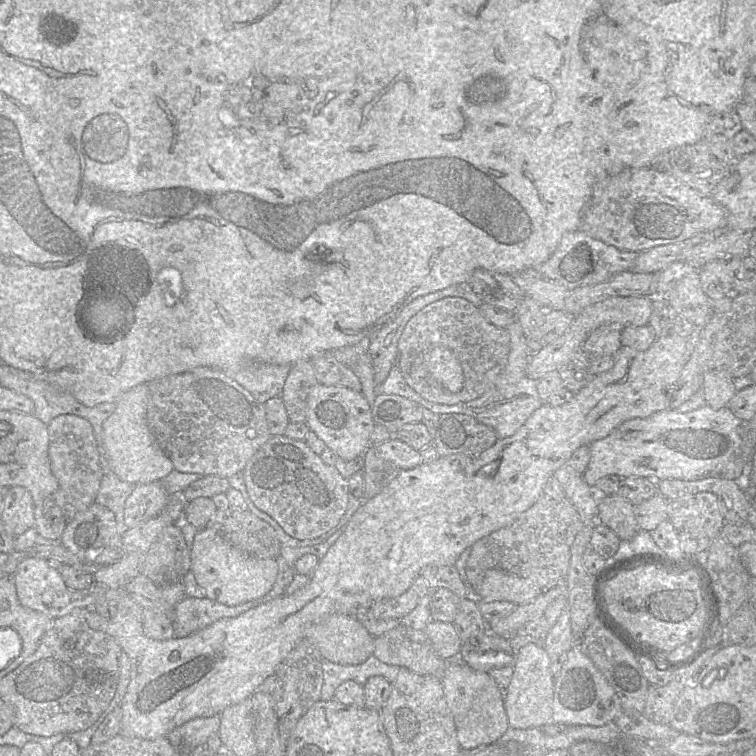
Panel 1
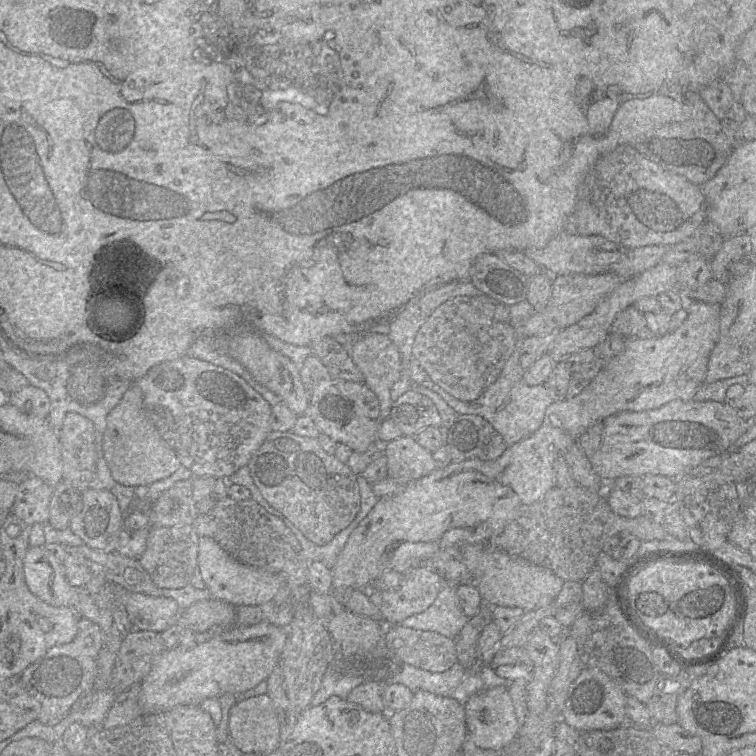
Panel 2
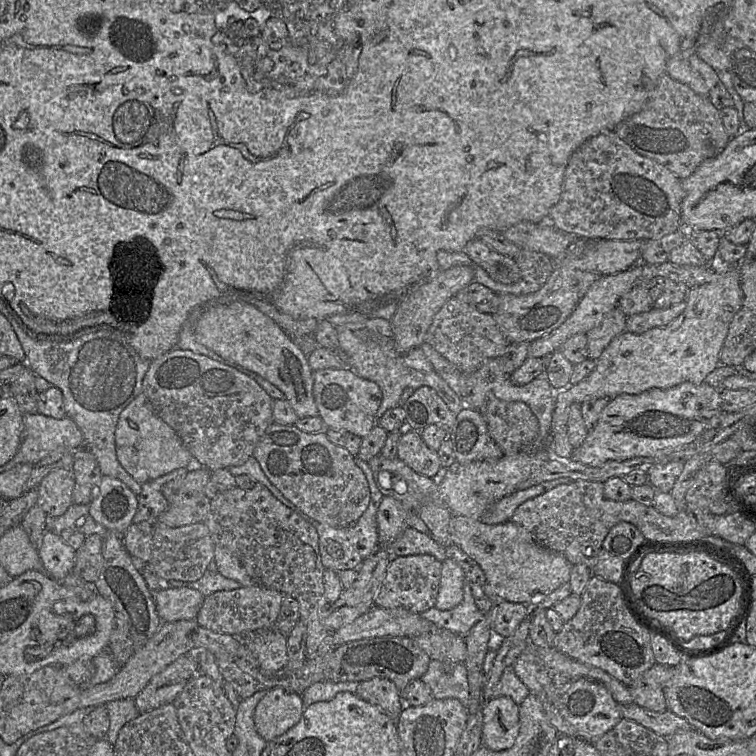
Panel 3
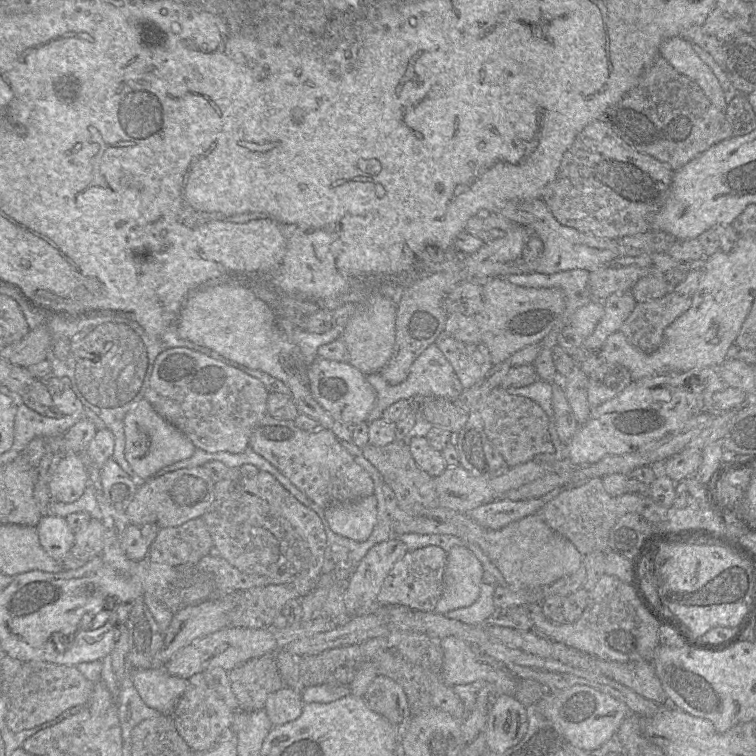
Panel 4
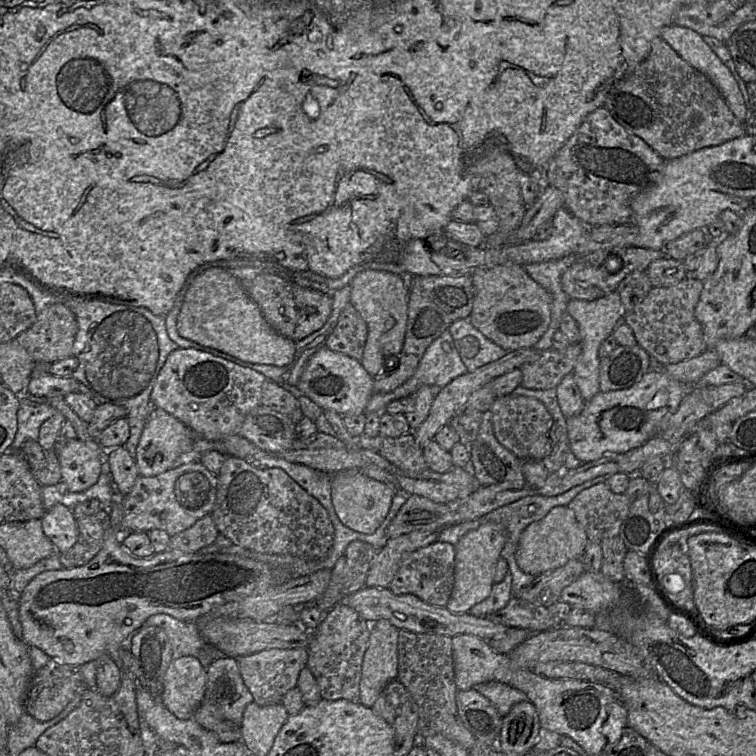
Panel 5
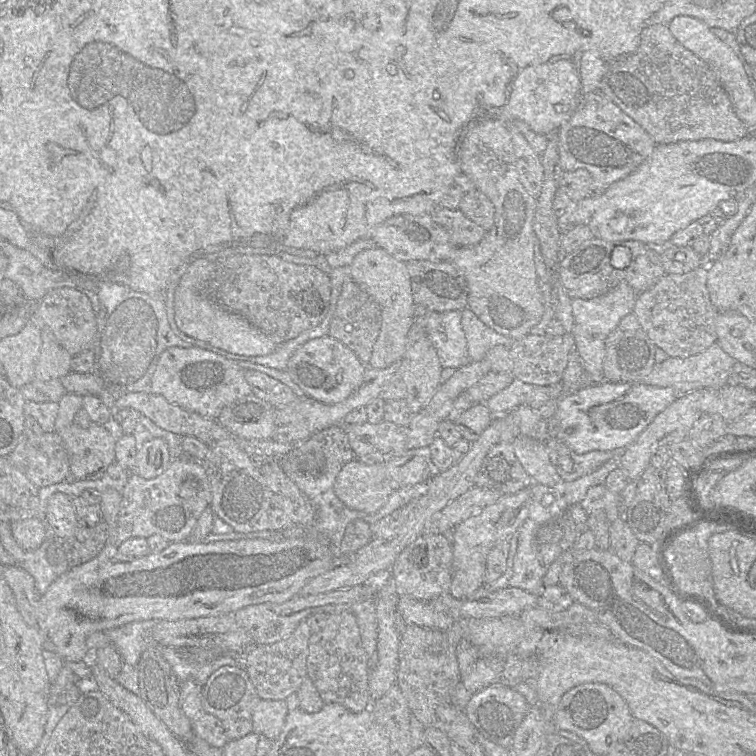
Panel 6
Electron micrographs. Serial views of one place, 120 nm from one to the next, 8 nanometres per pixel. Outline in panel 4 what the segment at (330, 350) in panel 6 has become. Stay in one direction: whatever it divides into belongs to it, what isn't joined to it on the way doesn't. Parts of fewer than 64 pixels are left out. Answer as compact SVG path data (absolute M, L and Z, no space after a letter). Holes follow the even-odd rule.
M317 356L308 365L307 374L312 396L335 421L356 425L367 420L376 401L376 392L358 369L349 363L331 361Z

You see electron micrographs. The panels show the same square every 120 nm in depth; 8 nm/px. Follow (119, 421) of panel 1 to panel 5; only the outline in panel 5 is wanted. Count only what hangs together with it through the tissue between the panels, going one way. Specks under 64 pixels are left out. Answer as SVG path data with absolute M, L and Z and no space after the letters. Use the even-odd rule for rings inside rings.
M154 408L149 414L136 449L135 461L139 476L152 477L172 468L177 459L192 449L195 434L182 422L162 409Z

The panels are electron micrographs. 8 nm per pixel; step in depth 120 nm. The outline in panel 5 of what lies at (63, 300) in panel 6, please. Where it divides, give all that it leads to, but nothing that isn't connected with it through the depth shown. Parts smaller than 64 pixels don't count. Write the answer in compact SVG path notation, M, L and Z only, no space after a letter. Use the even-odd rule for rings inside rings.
M55 303L41 311L35 322L14 339L28 351L35 362L53 363L74 355L77 332L78 324L74 313L64 304Z

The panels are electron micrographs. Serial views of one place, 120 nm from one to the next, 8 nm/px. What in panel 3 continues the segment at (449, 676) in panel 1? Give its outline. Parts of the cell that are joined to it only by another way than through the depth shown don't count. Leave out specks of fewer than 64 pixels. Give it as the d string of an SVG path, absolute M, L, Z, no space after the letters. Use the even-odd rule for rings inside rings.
M510 697L489 699L483 707L482 745L495 751L510 748L519 733L519 705Z

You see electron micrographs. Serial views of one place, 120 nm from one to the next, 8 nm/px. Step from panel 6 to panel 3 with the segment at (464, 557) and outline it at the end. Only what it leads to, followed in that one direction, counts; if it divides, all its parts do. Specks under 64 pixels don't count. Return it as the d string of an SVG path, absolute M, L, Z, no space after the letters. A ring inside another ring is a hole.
M451 558L442 562L439 592L434 607L447 610L456 607L464 597L465 573L462 567Z

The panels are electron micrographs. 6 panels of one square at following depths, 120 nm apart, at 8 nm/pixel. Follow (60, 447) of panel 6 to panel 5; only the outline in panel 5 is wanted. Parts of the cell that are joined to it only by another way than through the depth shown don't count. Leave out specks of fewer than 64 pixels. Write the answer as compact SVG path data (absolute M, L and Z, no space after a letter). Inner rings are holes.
M28 440L16 452L26 461L32 475L42 487L61 482L61 468L55 449L47 450L37 440Z

